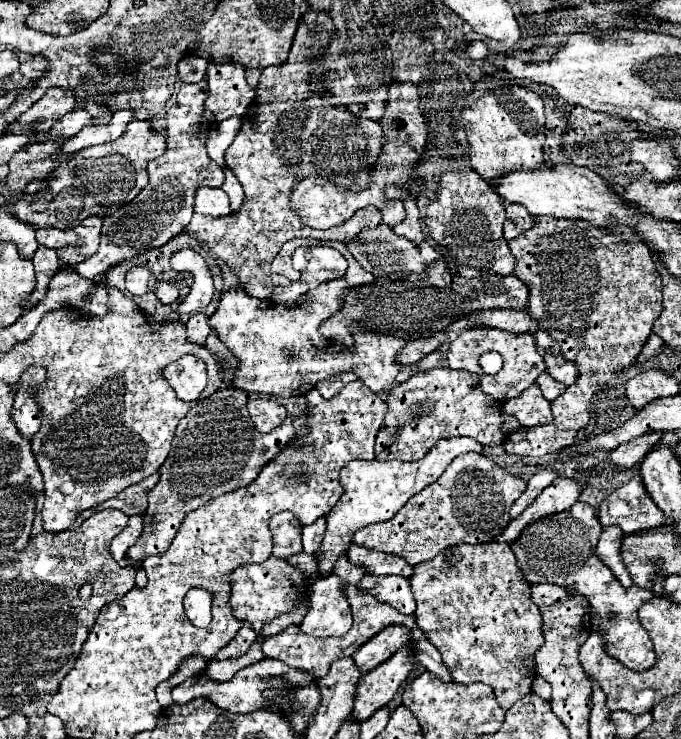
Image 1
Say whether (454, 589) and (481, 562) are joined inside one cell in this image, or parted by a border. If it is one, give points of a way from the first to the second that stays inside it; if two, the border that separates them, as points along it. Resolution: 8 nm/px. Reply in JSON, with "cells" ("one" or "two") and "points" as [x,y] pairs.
{"cells":"one","points":[[474,581]]}

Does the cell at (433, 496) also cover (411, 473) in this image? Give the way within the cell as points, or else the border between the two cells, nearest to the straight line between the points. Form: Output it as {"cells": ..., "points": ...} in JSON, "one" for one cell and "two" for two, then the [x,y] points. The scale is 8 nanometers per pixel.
{"cells":"two","points":[[396,515],[414,495],[421,493],[421,490],[427,489],[432,483],[435,483],[442,476],[442,473],[446,471],[448,465],[454,461]]}

